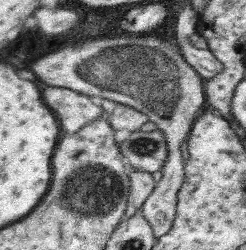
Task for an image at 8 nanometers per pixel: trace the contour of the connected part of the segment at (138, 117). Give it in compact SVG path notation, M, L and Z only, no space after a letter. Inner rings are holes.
M100 96L93 98L96 103L102 105L110 118L110 123L114 130L127 129L130 132L137 132L151 121L149 114L142 112L130 105L118 103L116 101L103 99Z

